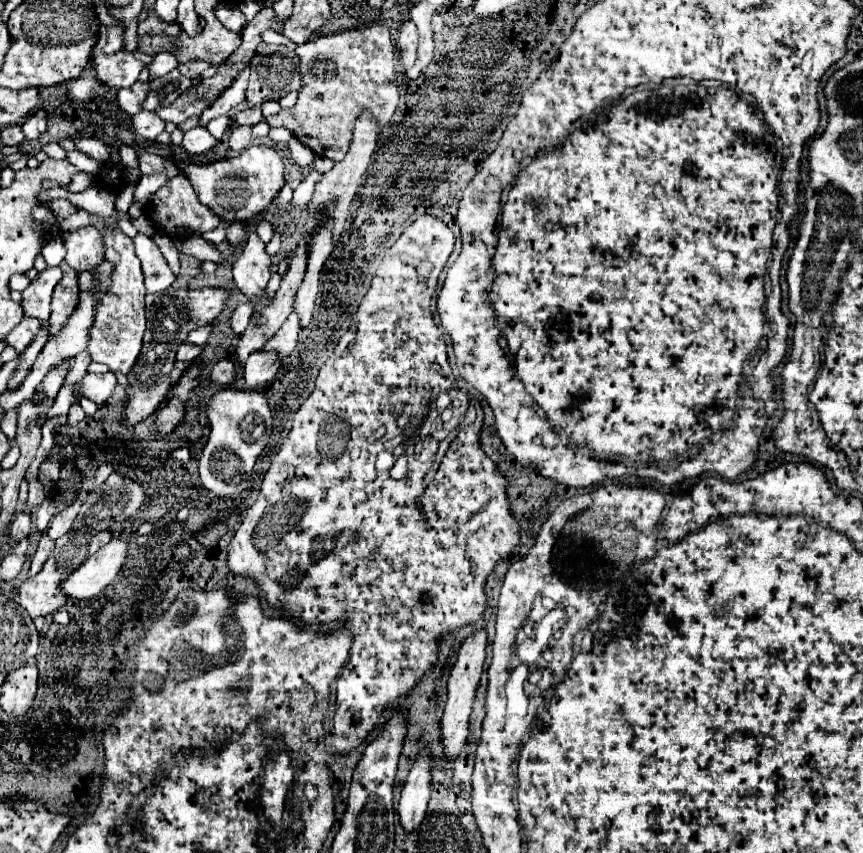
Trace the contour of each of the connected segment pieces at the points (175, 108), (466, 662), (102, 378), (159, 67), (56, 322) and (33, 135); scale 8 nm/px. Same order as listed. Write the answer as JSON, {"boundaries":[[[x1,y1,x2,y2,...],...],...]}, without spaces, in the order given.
{"boundaries":[[[262,8,262,10,242,28,242,44,228,56,228,60,218,68,218,72,216,72,212,78,202,78,202,80,194,82,192,88,188,90,188,96,176,98,168,108,158,108,156,114,158,114,164,122,174,122,174,124,186,122,186,120,192,118,192,116,200,116,226,88,230,88,230,84,234,82,234,78,238,76,238,72,244,70,246,64,252,60,252,56,254,56,254,52,256,52,256,46,262,42,262,40,260,40,260,32,264,32,264,30,276,30,276,32,280,32,282,24,274,24,272,18,274,18,274,10,272,10,272,8]],[[476,630,472,636,468,636,458,650,456,664,454,664,450,678,448,678,448,700,446,700,446,710,442,716,442,734,444,734,444,752,448,754,448,758,452,762,468,738,468,718,470,718,474,694,478,688,484,658,486,658,486,644,488,644,486,630]],[[88,372,80,380,80,396,96,402,98,406,110,398,114,388,116,388,116,376,112,372,106,372,106,374,90,374]],[[162,52,162,54,156,54,152,64,148,64,148,72,150,80,158,78,158,76,164,76,168,74,170,70,178,68,178,60,174,54,168,54,168,52]],[[66,262,60,264,62,268,62,280,56,284,54,288,54,296,52,296,52,314,50,314,50,336,52,332,60,330,60,324,64,324,64,320,68,320,68,316,72,314,72,308,76,308,76,300,78,300,78,280,76,280,76,270,70,268]],[[30,116,30,118,22,124,22,130,24,130,26,140,36,140,42,132,46,132,46,120,44,120,44,118]]]}

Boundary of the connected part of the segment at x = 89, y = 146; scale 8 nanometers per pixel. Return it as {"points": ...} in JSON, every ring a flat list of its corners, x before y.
{"points":[[96,138,82,140,78,148,82,148,86,154,90,154,90,156,96,158,96,160,106,160,106,158,108,158,108,146,102,144,102,142,96,140]]}

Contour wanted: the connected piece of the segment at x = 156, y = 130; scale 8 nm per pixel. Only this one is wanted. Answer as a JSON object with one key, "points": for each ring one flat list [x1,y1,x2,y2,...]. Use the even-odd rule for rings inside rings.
{"points":[[144,110,132,116,132,126,134,132,144,140,154,140,164,130,164,122,158,116,152,116,152,112,144,112]]}

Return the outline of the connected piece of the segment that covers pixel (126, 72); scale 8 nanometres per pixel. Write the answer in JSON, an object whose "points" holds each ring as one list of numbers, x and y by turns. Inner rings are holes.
{"points":[[101,24,98,40,92,51,92,61,94,57,94,64,96,64,96,78,112,90,130,88,138,80,138,74,146,64,144,60,134,58,128,52,104,56,102,53,104,53,103,48,106,44,106,30,107,26]]}

